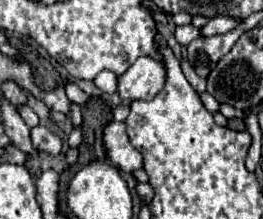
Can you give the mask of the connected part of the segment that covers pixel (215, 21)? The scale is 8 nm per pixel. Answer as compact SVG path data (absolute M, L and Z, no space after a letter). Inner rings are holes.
M216 16L216 18L212 18L212 20L202 28L202 36L226 34L226 32L234 30L240 22L242 22L240 18L232 18L232 16Z

